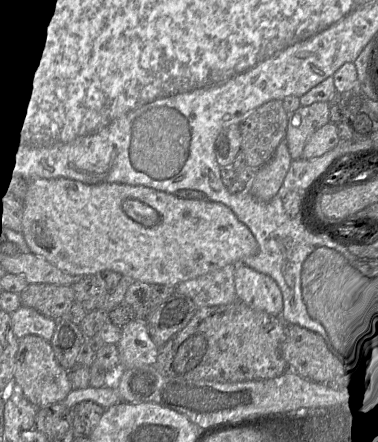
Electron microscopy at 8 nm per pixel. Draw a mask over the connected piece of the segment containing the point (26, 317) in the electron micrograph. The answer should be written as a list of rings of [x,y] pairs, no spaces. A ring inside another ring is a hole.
[[[26,306],[19,310],[11,322],[19,342],[27,336],[37,336],[50,343],[57,328],[56,322]]]

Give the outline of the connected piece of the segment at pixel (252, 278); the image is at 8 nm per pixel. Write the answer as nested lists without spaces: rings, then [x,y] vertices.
[[[244,265],[235,266],[235,291],[238,301],[254,309],[281,316],[283,296],[277,283]]]

